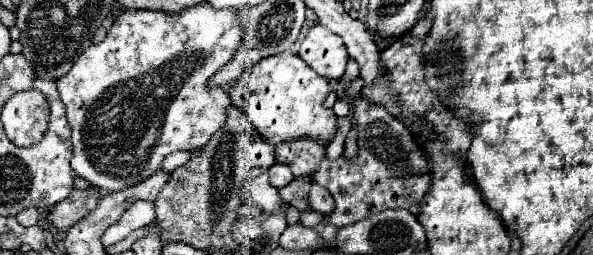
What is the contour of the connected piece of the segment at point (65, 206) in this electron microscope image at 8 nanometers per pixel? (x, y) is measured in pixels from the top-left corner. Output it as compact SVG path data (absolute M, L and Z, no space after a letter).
M90 188L88 192L84 190L74 190L66 200L62 200L60 204L52 206L48 220L58 228L58 230L68 230L72 228L72 224L76 224L78 220L82 220L84 216L88 216L88 212L92 212L96 208L100 200L98 190Z

